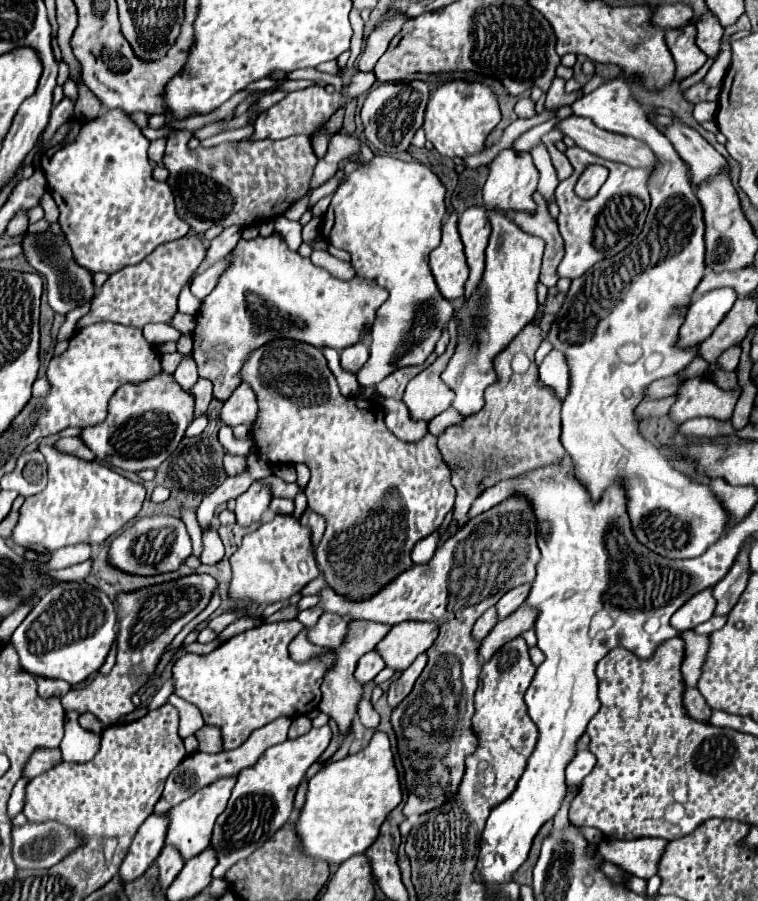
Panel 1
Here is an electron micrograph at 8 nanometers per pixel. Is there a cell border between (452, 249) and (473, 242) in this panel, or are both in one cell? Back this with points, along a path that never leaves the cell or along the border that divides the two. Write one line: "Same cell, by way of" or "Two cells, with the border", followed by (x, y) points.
Two cells, with the border (459, 215), (458, 230), (464, 245), (464, 254), (469, 268), (469, 276), (464, 286), (465, 292), (463, 300)

